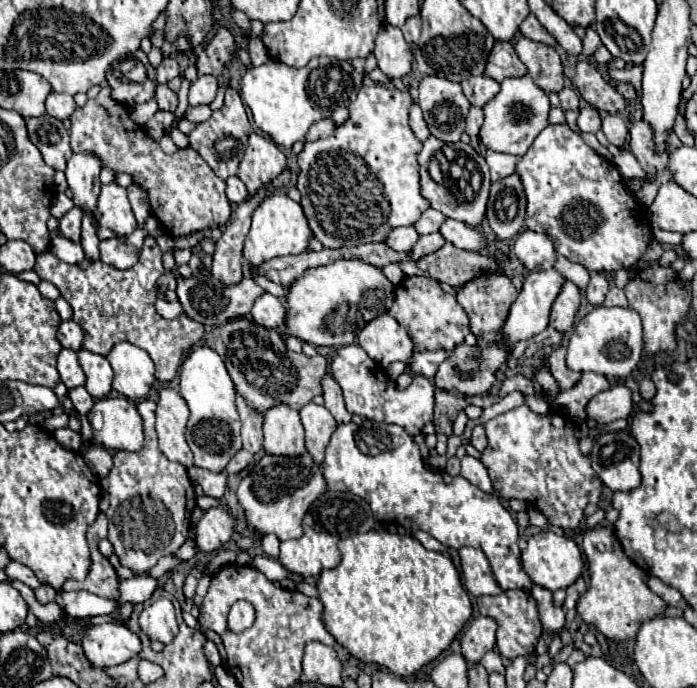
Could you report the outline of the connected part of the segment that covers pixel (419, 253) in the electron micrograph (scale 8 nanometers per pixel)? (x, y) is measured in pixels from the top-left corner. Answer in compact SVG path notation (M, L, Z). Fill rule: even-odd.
M437 231L437 233L429 233L429 235L421 235L421 239L417 241L417 245L415 245L409 253L411 253L413 259L419 261L421 257L425 257L425 255L435 253L437 249L441 249L445 243L447 243L447 241L445 241L445 237L441 237L439 231Z

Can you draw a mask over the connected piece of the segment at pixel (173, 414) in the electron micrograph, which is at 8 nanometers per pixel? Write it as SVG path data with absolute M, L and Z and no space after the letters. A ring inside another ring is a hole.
M163 389L159 393L157 403L157 435L159 449L165 453L169 461L177 461L183 467L193 465L193 453L185 441L185 423L189 417L189 409L185 399L175 389Z

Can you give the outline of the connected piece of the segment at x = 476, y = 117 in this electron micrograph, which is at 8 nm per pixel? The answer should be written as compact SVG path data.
M471 107L469 109L469 115L465 119L465 125L467 125L467 129L465 129L467 135L471 139L477 139L479 137L479 129L483 125L483 109L481 107Z

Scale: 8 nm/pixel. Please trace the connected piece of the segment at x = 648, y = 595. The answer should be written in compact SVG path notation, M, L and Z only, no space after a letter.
M609 527L593 529L585 535L581 549L587 557L587 567L591 575L589 589L581 595L577 603L577 613L585 623L595 627L601 635L609 639L635 639L643 621L665 613L667 603L647 587L647 573L639 569L623 551L617 535Z

